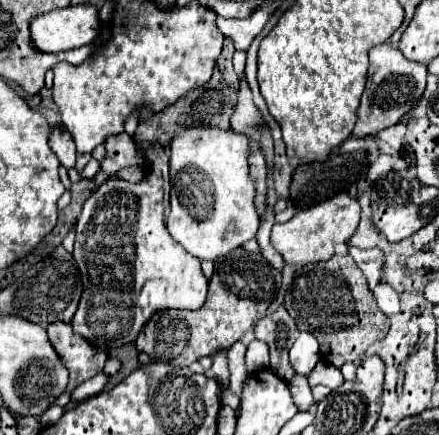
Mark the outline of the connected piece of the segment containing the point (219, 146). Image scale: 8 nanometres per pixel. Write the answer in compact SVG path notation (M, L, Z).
M185 126L181 128L171 144L171 212L167 218L167 228L171 236L199 260L215 260L235 250L239 244L247 242L257 234L259 212L255 208L255 182L249 174L249 138L235 130L223 130L215 126Z

